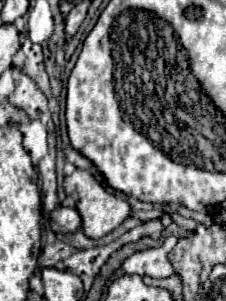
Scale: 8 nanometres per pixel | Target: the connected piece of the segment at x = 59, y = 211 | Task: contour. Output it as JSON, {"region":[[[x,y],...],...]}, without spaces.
{"region":[[[58,206],[56,210],[50,212],[50,228],[56,234],[66,234],[66,232],[76,232],[80,228],[82,220],[80,214],[76,212],[76,208],[64,208]]]}

